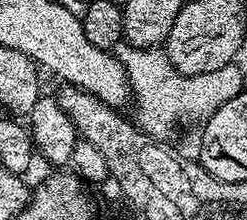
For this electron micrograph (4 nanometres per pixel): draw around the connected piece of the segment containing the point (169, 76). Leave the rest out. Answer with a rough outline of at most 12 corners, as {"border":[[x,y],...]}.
{"border":[[120,42],[113,54],[134,123],[163,142],[179,120],[217,111],[212,74],[186,76],[166,51]]}

